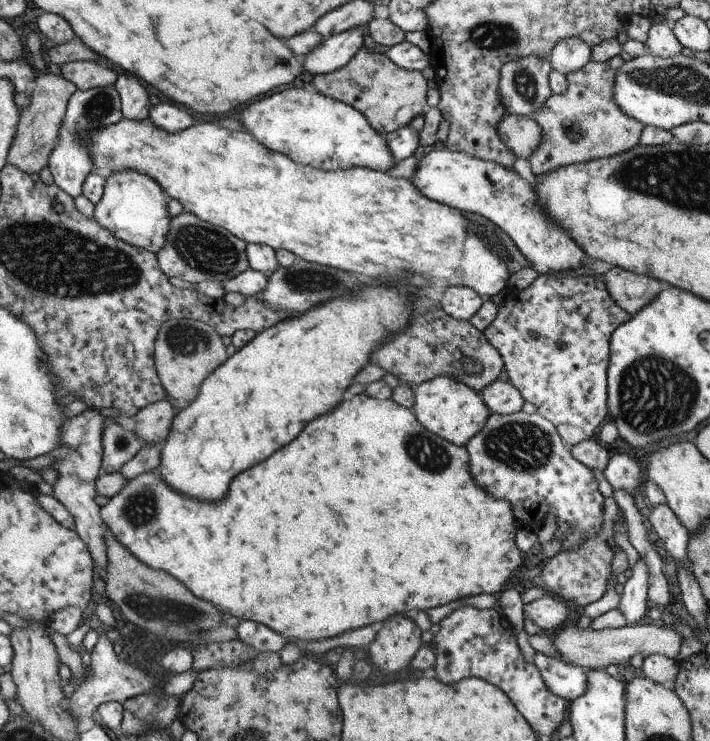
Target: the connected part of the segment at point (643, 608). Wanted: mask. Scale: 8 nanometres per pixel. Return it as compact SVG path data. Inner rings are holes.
M639 559L631 568L632 575L624 579L624 590L617 606L624 614L627 624L642 620L649 612L647 595L650 571L648 565Z

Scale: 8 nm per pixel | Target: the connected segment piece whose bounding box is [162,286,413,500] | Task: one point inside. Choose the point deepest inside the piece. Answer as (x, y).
(261, 398)

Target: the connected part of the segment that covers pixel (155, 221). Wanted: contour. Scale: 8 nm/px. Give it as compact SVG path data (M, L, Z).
M120 171L119 173L105 174L107 182L102 201L95 205L95 221L106 230L111 231L116 238L128 244L151 251L157 255L167 242L170 233L171 216L167 207L168 196L163 188L150 176L136 171Z

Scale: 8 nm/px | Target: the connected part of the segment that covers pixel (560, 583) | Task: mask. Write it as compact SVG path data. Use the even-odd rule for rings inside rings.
M612 497L605 498L603 525L599 533L574 550L560 551L550 558L544 569L537 571L541 585L548 594L552 592L557 598L572 600L576 605L584 607L601 599L601 596L607 592L607 582L615 580L613 556L616 551L620 551L620 548L613 542L612 526L620 513L622 510L617 502Z

